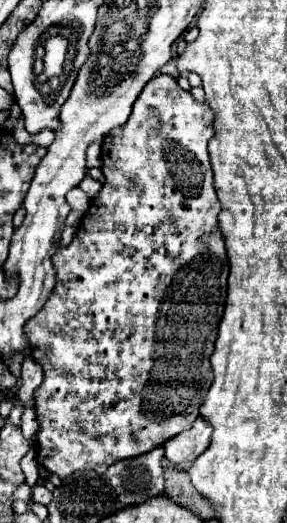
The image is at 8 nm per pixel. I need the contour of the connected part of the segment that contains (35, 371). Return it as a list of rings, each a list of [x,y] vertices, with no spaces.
[[[28,355],[22,365],[22,385],[16,391],[16,395],[20,395],[20,401],[24,405],[34,403],[32,397],[34,397],[34,391],[40,383],[42,383],[42,367]]]

